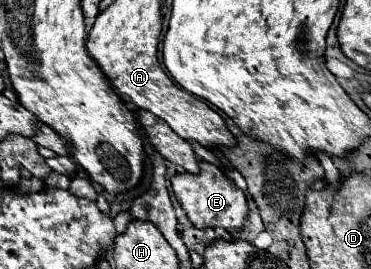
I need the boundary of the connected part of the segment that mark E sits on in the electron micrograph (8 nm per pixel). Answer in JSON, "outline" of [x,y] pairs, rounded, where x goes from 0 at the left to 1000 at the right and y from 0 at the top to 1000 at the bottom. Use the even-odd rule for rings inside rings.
{"outline":[[[542,602],[536,647],[472,647],[461,662],[461,699],[482,758],[493,766],[504,810],[526,848],[606,848],[606,855],[639,855],[655,840],[655,818],[666,803],[666,736],[655,706],[633,691],[628,669],[617,669],[580,610]]]}

